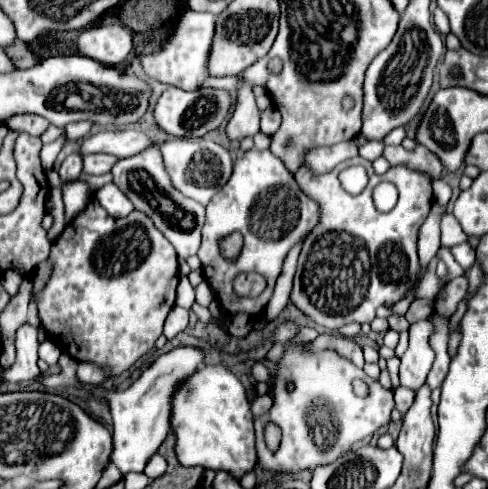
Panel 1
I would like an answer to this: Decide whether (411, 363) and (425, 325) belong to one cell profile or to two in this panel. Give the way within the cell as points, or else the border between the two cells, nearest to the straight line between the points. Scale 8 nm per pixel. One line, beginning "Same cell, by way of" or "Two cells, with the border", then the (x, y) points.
Same cell, by way of (409, 361)

